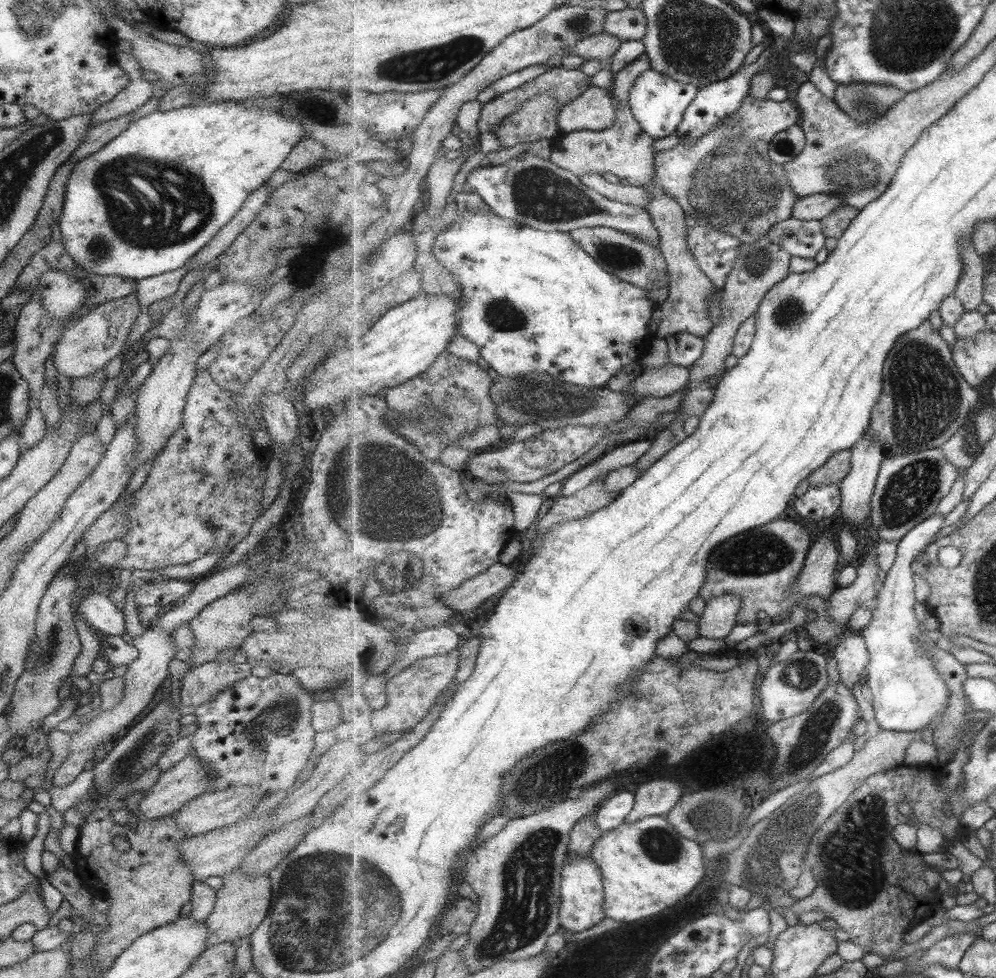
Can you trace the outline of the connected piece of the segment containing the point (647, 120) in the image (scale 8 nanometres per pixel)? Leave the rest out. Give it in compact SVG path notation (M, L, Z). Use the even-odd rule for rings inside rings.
M652 68L642 73L642 77L636 81L632 95L630 95L630 102L636 118L645 127L645 131L657 139L666 138L666 136L672 136L680 128L686 111L700 92L700 86L694 85L694 83L682 83L682 81L668 77L662 71Z

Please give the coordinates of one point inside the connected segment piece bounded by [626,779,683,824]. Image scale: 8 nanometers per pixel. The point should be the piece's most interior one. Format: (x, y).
(658, 797)

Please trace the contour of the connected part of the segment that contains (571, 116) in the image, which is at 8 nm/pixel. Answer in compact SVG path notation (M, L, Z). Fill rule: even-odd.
M592 86L586 93L564 107L559 115L563 134L579 130L604 131L612 128L618 118L617 108L608 89Z

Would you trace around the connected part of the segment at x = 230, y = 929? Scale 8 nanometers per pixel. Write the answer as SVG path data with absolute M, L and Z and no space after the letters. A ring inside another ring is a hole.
M239 866L238 870L235 869L232 872L228 872L223 877L223 881L224 885L217 891L213 912L205 920L206 924L208 924L208 930L210 930L210 933L208 933L208 947L226 941L234 942L239 938L250 936L260 926L262 920L266 918L273 896L271 881L268 875L250 879L241 872L241 866Z

